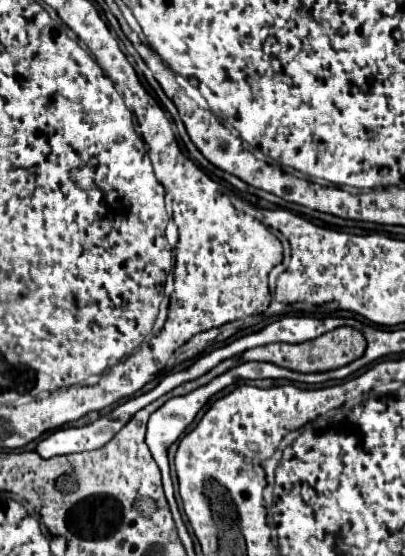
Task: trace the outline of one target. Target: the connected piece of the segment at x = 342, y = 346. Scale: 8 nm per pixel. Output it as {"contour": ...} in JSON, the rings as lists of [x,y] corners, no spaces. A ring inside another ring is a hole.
{"contour":[[[341,326],[329,334],[323,334],[321,338],[309,340],[309,342],[301,342],[301,344],[265,344],[265,346],[257,346],[251,350],[245,350],[239,358],[241,362],[271,362],[275,366],[281,368],[289,368],[293,372],[327,372],[327,370],[335,370],[341,368],[357,358],[361,358],[361,354],[365,352],[365,338],[359,330],[349,328],[349,326]]]}

